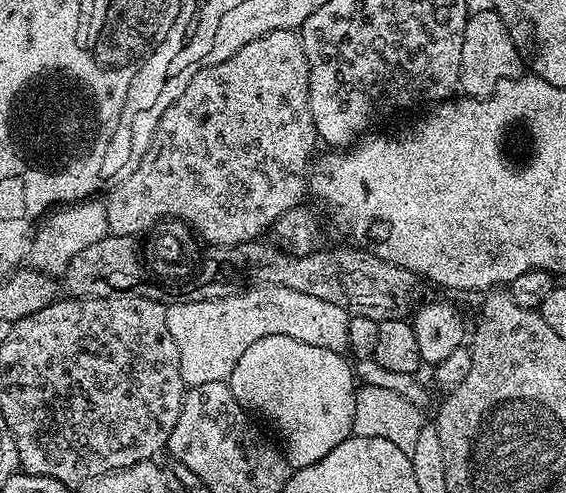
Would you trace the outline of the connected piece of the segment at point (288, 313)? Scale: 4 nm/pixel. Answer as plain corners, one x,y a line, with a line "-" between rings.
262,284
250,287
246,292
238,291
227,298
179,302
166,307
167,330
171,330
175,346
179,346
179,370
183,374
183,382
189,388
203,386
203,382
228,381
231,370
235,370
235,362
243,358
243,353
255,342
259,342
259,338
267,338
271,334
283,334
299,342
307,342
307,346
323,346
332,352
344,353
348,349
347,322
350,316
343,309
323,302
314,295
299,293
285,286

